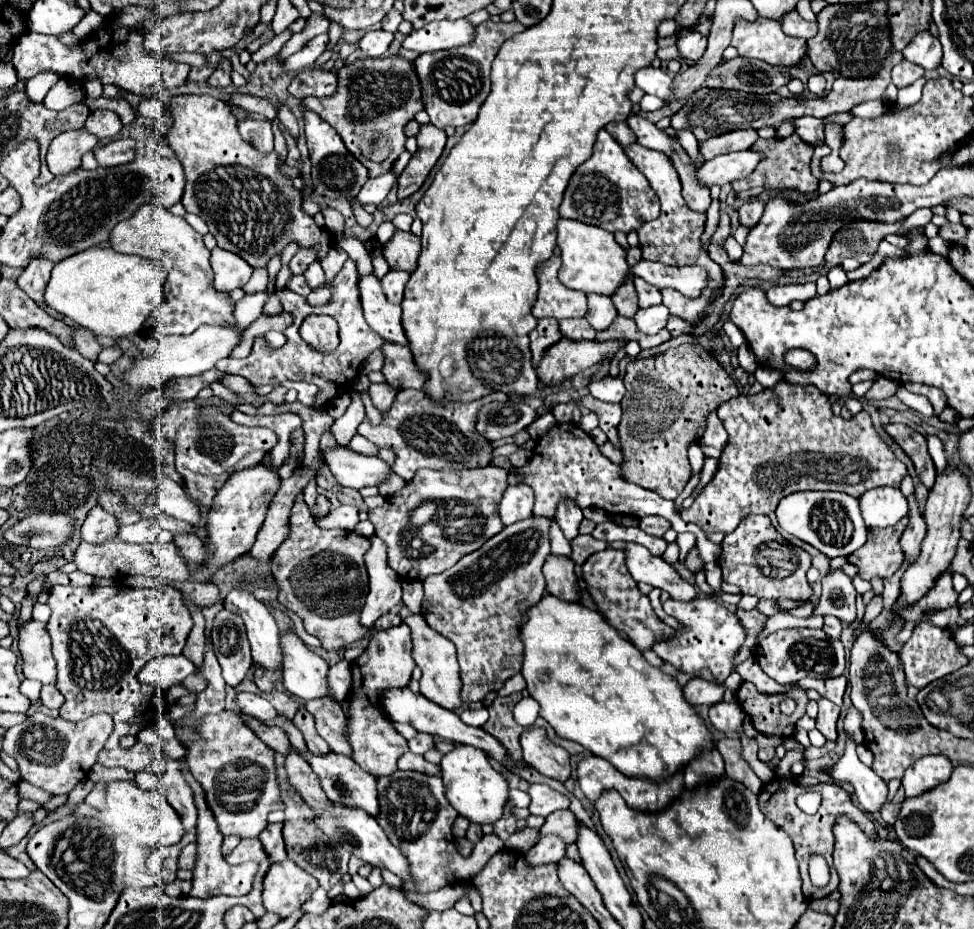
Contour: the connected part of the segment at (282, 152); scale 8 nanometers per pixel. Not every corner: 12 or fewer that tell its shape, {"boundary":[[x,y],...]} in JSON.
{"boundary":[[280,121],[272,122],[274,149],[283,159],[287,156],[287,145],[281,132]]}

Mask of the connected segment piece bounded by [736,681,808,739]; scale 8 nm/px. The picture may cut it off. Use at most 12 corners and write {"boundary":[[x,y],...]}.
{"boundary":[[748,681],[736,699],[756,731],[784,739],[804,715],[806,691],[786,693],[798,703],[792,715],[780,711],[784,695],[762,695]]}

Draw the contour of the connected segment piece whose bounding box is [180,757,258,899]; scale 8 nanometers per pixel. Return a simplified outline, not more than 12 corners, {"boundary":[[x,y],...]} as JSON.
{"boundary":[[186,757],[184,779],[198,809],[194,897],[246,895],[256,863],[230,867],[222,833]]}

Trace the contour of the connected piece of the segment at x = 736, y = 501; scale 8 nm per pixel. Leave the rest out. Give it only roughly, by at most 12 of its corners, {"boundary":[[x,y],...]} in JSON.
{"boundary":[[780,381],[730,435],[684,521],[732,533],[796,491],[900,487],[866,411]]}

